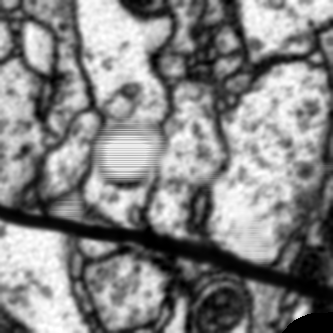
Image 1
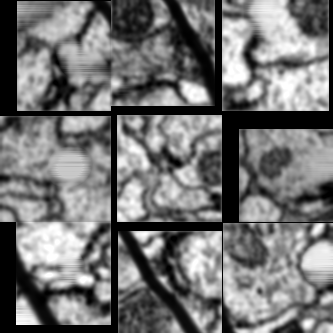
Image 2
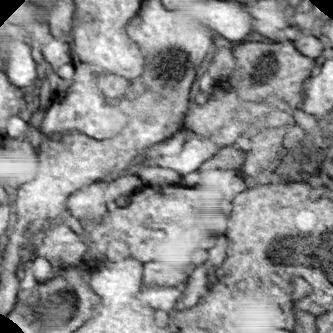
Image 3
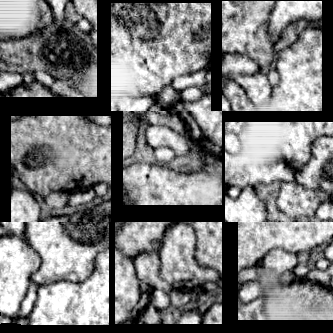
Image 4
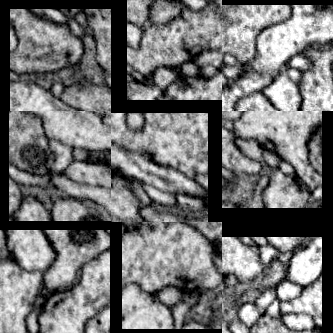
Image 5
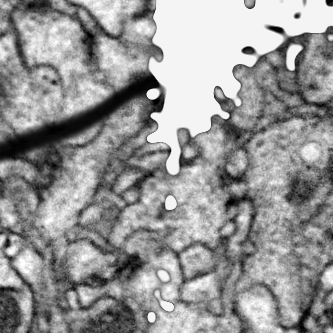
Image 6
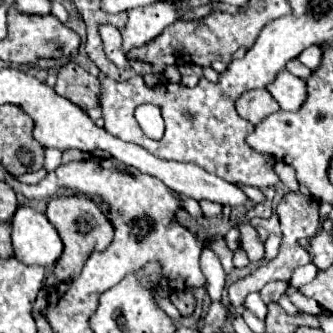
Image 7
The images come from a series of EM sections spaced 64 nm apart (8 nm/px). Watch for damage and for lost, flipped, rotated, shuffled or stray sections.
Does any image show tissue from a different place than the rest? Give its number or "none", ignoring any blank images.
1

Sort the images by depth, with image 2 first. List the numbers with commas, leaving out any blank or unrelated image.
2, 4, 3, 6, 5, 7

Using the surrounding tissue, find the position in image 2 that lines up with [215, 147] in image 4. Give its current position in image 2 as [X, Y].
[194, 294]

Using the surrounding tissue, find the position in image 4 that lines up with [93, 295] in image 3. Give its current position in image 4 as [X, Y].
[314, 152]

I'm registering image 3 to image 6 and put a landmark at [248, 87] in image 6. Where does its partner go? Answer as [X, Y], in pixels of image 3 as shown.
[272, 144]

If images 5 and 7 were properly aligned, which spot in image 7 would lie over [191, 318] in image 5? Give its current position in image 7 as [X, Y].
[181, 323]

